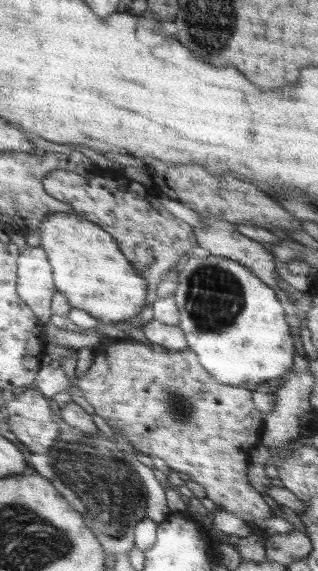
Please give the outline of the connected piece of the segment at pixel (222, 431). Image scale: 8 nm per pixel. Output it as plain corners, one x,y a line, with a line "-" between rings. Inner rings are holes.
129,339
124,343
112,344
99,353
97,358
92,361
91,367
83,374
77,375
77,387
83,392
83,397
89,401
95,410
95,414
100,415
106,419
108,425
115,429
115,433
123,434
129,440
129,443
136,449
137,452
143,454
156,455
175,472
189,474
194,482
201,484
206,489
206,497
210,498
215,505
227,512
236,514
238,518
245,521
261,521
273,516
271,508
267,505
260,492
257,492
249,483
247,478
247,467
249,467
249,453
257,446
261,439
259,435
259,427
264,423
264,415
261,413
253,403
252,391
242,386
232,386
217,381
207,370
199,363
196,353
193,350
165,350
157,353
150,349
150,346
143,344
143,342

